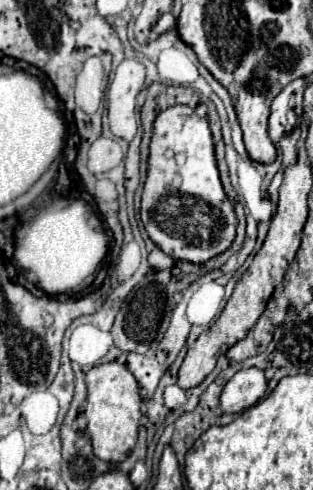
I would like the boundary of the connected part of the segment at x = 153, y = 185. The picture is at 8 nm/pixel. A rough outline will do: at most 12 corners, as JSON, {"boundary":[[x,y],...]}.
{"boundary":[[156,116],[140,218],[192,264],[226,252],[238,220],[208,120]]}

